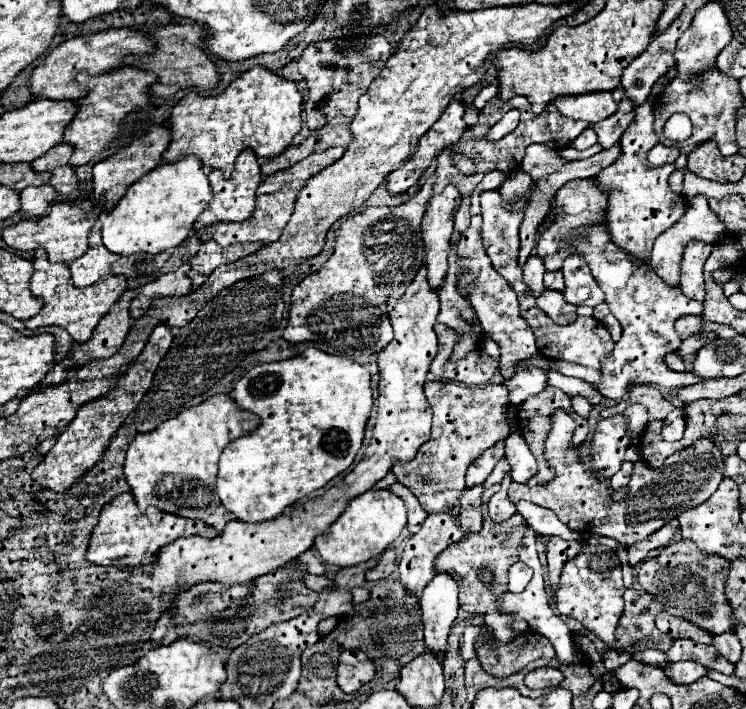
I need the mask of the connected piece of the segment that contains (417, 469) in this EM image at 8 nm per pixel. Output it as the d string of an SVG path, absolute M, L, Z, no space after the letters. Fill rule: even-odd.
M432 380L424 384L424 394L432 408L432 436L422 444L410 462L396 462L392 472L420 500L426 512L458 514L458 496L464 490L466 468L490 446L510 434L506 420L508 390L498 384L464 386L456 382Z

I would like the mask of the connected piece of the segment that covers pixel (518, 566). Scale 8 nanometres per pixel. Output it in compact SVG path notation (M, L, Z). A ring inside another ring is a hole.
M516 562L510 570L508 570L508 590L510 592L522 592L526 588L526 584L532 578L532 570L528 570L528 566L524 566L522 562Z

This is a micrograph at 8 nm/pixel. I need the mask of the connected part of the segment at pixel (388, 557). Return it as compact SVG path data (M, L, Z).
M387 549L384 554L380 556L378 564L372 568L372 570L366 570L366 580L380 580L380 578L386 578L394 572L394 568L397 566L397 555L395 549Z

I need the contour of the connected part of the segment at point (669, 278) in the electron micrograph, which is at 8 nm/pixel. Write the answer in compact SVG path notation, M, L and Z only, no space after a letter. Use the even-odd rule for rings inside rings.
M696 196L692 200L688 200L686 212L682 214L682 218L668 228L666 232L662 232L652 248L650 254L650 266L652 270L668 284L668 286L678 286L680 282L680 260L682 260L682 252L686 248L688 242L692 240L702 240L702 242L718 242L720 238L726 238L728 234L724 232L724 224L716 218L716 214L712 214L712 210L708 208L708 200L704 196Z

